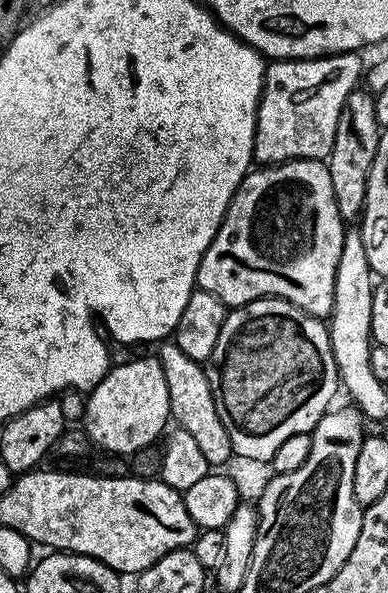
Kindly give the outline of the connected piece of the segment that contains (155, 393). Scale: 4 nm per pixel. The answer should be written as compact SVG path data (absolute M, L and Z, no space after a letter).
M157 359L115 363L87 396L90 397L86 400L84 431L97 447L99 444L106 452L119 452L122 456L138 452L167 431L166 420L168 424L171 419L168 386Z

